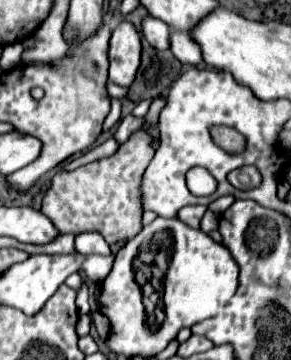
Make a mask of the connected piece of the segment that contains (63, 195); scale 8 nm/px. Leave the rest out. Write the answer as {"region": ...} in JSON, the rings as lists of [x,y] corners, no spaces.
{"region":[[[136,130],[116,154],[98,162],[76,168],[74,172],[58,172],[44,194],[40,212],[48,216],[62,234],[98,232],[108,244],[126,242],[142,230],[142,204],[140,184],[142,174],[154,156],[156,138],[146,130]]]}

